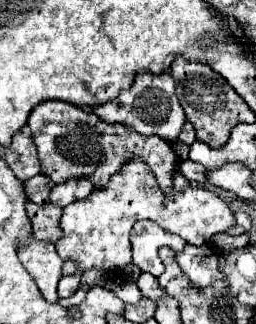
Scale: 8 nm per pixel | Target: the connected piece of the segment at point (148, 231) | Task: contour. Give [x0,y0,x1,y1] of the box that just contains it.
[131,221,187,277]

